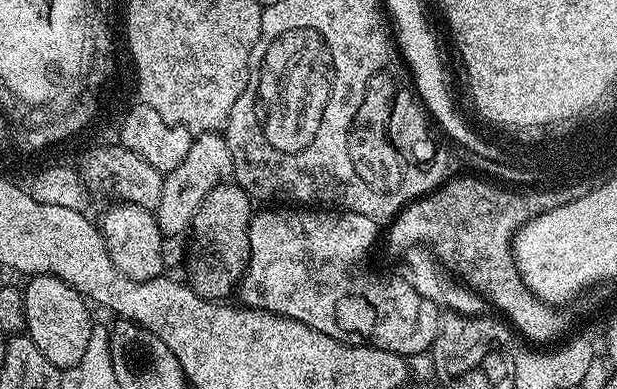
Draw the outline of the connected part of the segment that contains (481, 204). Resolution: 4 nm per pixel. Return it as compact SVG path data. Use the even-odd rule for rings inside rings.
M453 178L444 181L430 194L423 195L429 204L429 212L433 212L433 248L430 253L460 283L474 290L492 307L496 306L500 310L498 313L520 335L523 333L531 341L528 343L558 343L567 334L565 332L571 326L571 318L566 314L566 309L547 305L527 289L515 267L513 253L516 232L530 218L543 214L543 194L532 189L528 189L527 194L518 194L515 190L506 190L506 185L495 180L486 182L483 178Z

